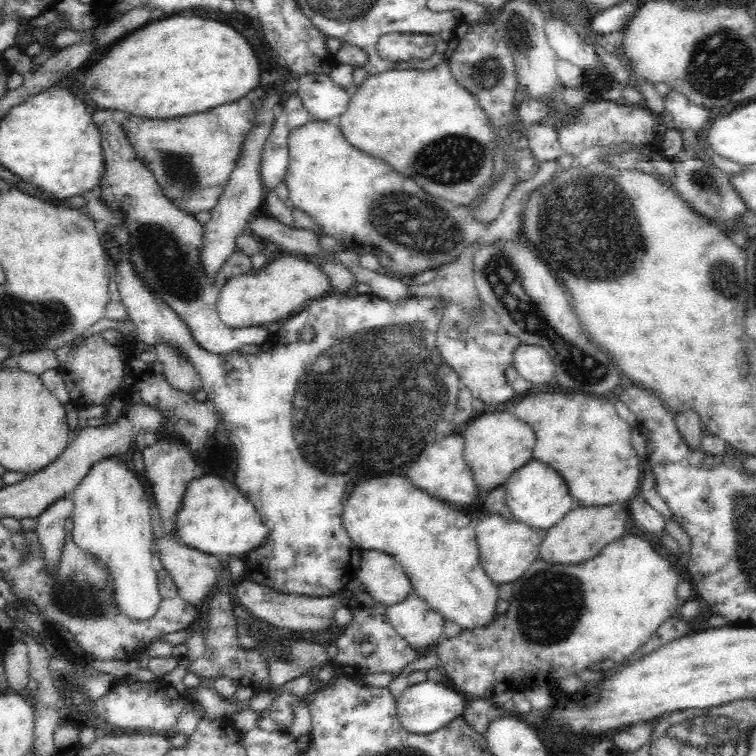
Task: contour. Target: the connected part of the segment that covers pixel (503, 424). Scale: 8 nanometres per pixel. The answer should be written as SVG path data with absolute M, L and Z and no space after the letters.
M511 410L478 416L468 424L468 428L462 434L464 434L464 461L472 470L479 498L483 498L490 489L504 485L512 473L533 459L536 433Z

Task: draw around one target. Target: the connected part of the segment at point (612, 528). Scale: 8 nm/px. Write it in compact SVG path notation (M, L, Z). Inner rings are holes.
M577 506L568 511L558 524L546 531L540 544L539 558L556 564L578 564L596 556L607 544L624 536L630 512L628 508L610 506Z

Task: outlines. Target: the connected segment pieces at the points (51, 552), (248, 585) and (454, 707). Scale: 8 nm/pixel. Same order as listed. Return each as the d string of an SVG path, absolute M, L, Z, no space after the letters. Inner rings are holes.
M66 496L50 504L36 518L38 541L42 545L44 565L48 567L50 575L57 571L57 564L65 543L65 520L71 518L72 513L73 500Z
M245 578L237 581L233 592L237 596L238 603L244 606L244 610L249 610L249 617L262 618L274 626L290 628L293 631L299 630L308 634L314 630L324 630L334 624L335 611L340 608L336 601L338 593L323 597L286 594Z
M429 679L418 684L408 684L402 695L396 699L396 712L401 725L414 734L430 734L462 715L464 709L464 698L459 691Z

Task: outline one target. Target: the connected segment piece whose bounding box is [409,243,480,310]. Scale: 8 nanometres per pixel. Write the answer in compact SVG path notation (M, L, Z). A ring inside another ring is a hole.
M478 243L469 244L452 262L435 268L436 278L428 284L409 285L409 294L416 297L449 296L465 310L478 308L479 294L473 277L473 254L479 250Z

